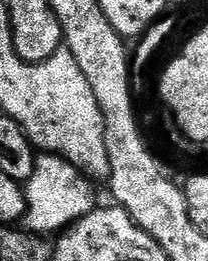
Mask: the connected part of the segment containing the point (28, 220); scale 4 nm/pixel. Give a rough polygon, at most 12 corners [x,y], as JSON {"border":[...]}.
{"border":[[38,154],[24,226],[64,229],[94,210],[89,176]]}

